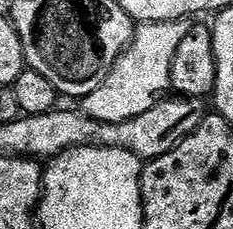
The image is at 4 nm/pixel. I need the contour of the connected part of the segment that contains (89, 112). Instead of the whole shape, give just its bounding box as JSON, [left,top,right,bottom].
[82,19,188,123]

